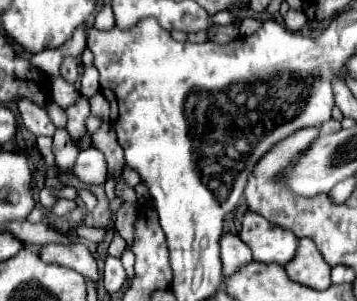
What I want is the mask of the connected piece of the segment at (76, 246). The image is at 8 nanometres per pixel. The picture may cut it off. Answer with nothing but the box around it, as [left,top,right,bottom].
[39,243,97,283]

